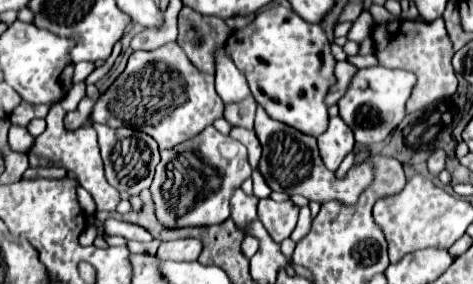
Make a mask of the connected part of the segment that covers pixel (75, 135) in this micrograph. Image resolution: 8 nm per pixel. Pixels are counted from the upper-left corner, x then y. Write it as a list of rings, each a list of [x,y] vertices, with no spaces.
[[[54,104],[50,108],[50,112],[46,116],[46,124],[48,124],[46,130],[36,138],[36,144],[32,144],[32,148],[28,150],[30,166],[42,166],[42,164],[64,166],[66,170],[74,172],[78,182],[80,182],[80,186],[86,188],[92,194],[98,210],[114,212],[116,206],[120,204],[120,192],[106,182],[94,126],[86,124],[86,126],[80,126],[78,130],[68,130],[68,128],[64,128],[64,114],[66,112],[64,112],[64,108],[60,104]]]

